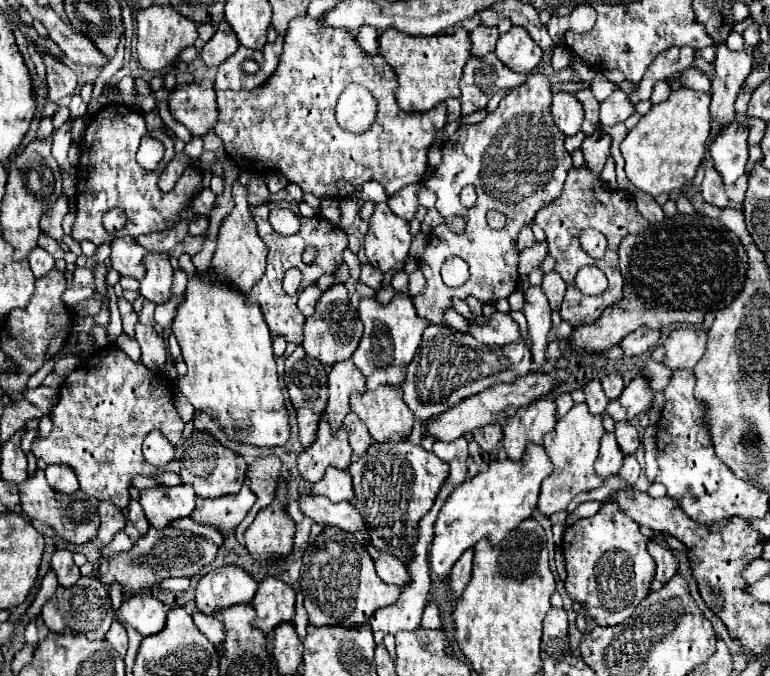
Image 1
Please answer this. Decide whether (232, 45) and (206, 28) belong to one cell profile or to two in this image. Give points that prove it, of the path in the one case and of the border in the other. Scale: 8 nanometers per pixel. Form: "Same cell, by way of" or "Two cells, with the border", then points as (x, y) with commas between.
Two cells, with the border (200, 52), (202, 51), (202, 48), (207, 44), (207, 41), (210, 41), (211, 37), (213, 37), (213, 35), (216, 33), (217, 26)

